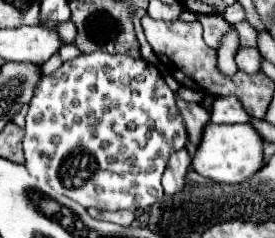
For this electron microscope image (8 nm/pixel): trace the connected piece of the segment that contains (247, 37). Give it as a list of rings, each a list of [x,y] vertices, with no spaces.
[[[244,25],[244,27],[236,27],[238,35],[240,35],[240,45],[242,47],[256,47],[256,31],[252,25]]]

